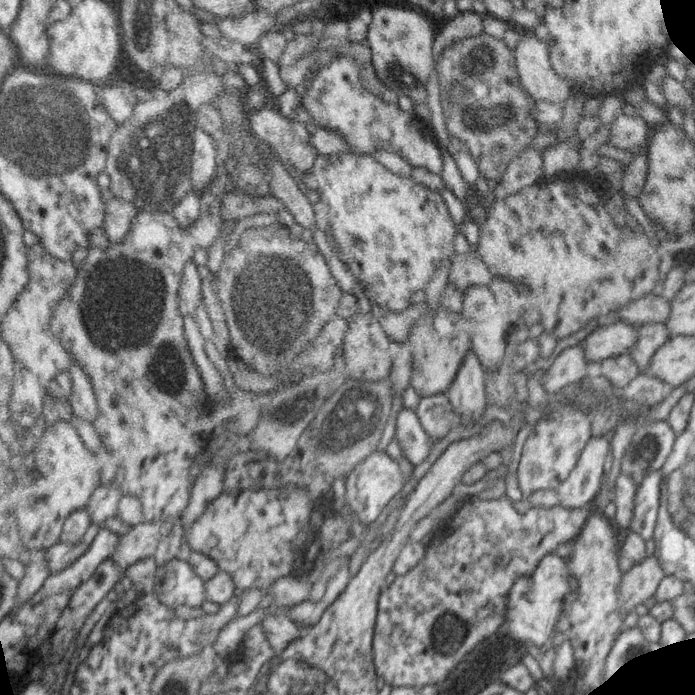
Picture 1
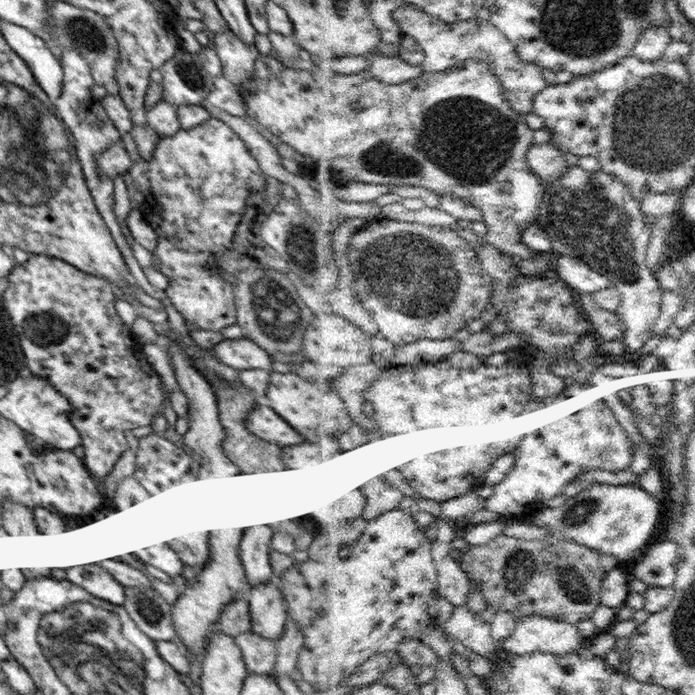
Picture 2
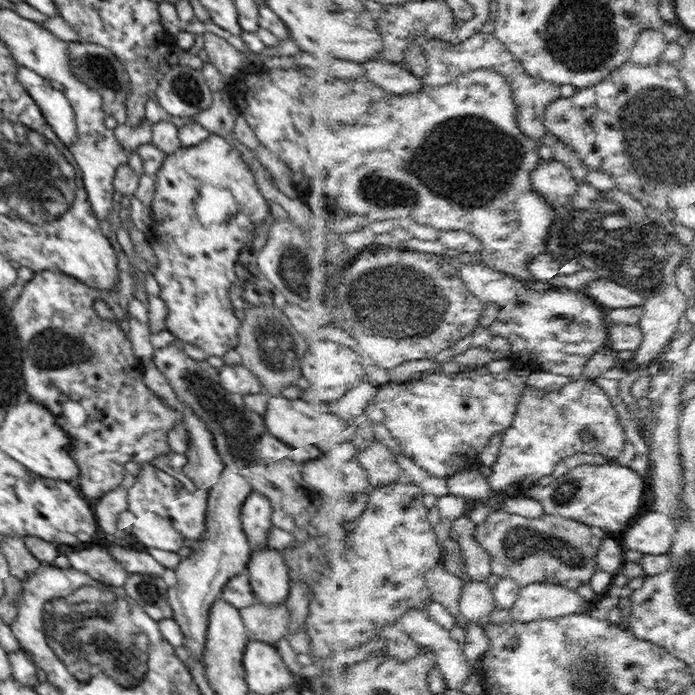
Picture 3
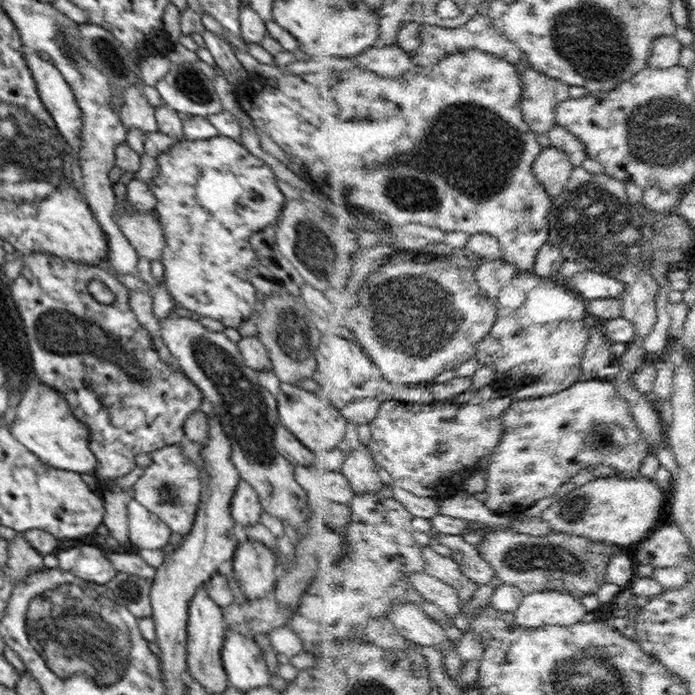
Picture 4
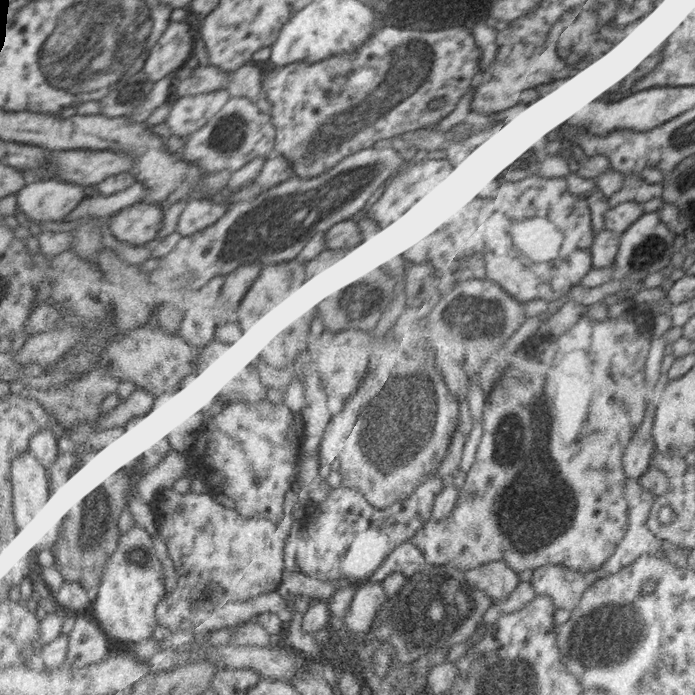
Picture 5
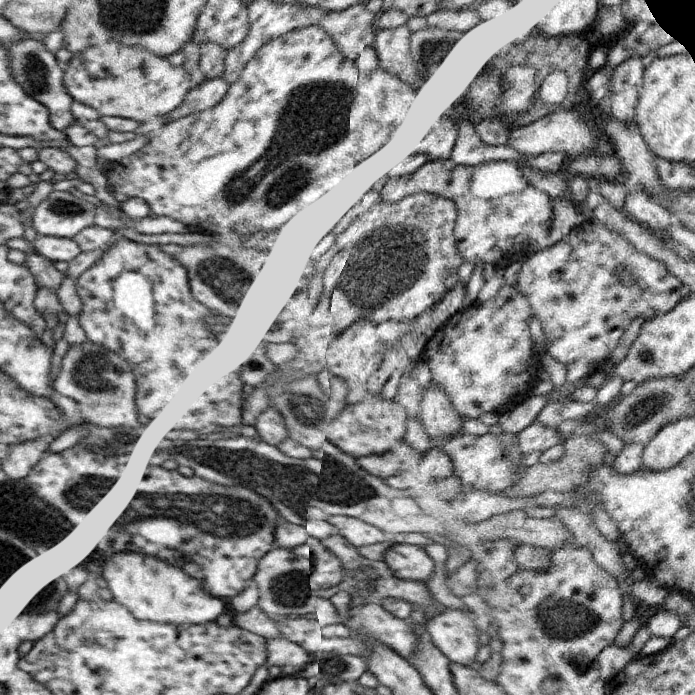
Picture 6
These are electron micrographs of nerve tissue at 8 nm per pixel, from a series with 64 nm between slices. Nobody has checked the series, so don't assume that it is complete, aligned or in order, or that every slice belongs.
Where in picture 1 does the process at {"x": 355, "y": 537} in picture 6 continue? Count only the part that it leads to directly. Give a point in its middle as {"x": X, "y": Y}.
{"x": 569, "y": 366}

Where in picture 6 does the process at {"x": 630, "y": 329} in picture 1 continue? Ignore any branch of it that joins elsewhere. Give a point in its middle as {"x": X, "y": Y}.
{"x": 411, "y": 563}

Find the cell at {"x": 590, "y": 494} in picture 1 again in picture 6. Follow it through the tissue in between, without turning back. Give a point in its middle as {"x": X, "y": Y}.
{"x": 313, "y": 634}

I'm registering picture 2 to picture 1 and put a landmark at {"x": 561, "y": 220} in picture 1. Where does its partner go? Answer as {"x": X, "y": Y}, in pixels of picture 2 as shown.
{"x": 395, "y": 607}

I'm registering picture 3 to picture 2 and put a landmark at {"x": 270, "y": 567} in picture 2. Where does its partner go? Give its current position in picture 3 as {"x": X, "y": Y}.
{"x": 272, "y": 540}

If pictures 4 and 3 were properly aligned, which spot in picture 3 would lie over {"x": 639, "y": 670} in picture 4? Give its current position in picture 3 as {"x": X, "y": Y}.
{"x": 640, "y": 654}

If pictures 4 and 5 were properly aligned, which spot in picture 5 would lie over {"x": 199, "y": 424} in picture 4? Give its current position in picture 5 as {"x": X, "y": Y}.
{"x": 283, "y": 170}

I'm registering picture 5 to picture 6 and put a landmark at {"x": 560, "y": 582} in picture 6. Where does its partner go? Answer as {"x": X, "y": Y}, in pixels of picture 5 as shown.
{"x": 16, "y": 317}

